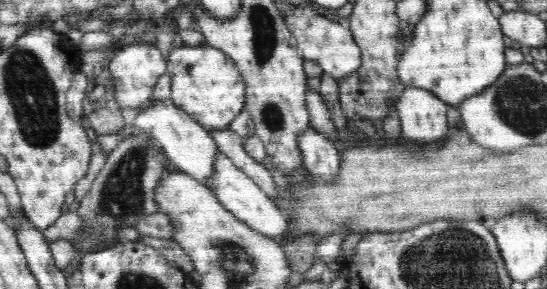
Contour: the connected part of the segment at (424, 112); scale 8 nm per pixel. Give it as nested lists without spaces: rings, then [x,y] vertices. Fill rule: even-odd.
[[[406,87],[396,104],[402,138],[412,142],[434,142],[446,136],[449,104],[429,90]]]

